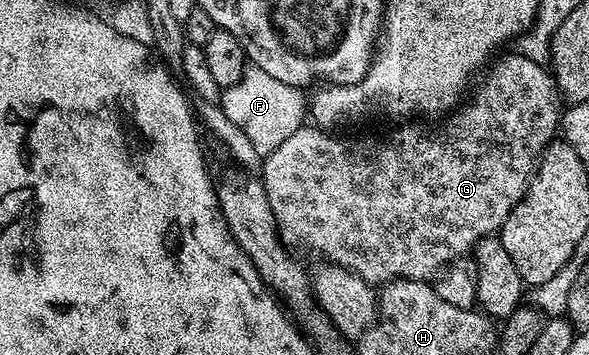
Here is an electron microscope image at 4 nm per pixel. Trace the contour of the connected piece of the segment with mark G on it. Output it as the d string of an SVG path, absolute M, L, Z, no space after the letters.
M519 54L503 56L501 55L483 73L482 79L475 85L475 88L477 87L476 93L474 93L474 88L471 95L445 119L449 120L437 132L423 132L420 128L400 128L389 140L375 140L374 137L368 136L364 141L360 141L343 140L340 136L332 136L336 134L323 128L303 126L282 142L273 153L263 157L262 183L270 210L274 214L274 222L280 235L280 241L284 243L284 247L289 250L305 248L306 251L321 256L321 261L336 264L339 268L345 268L358 274L368 284L383 286L389 280L396 279L431 281L433 278L439 277L448 265L463 261L464 255L467 252L469 255L475 249L478 241L499 233L510 210L514 210L514 206L527 192L529 181L540 163L541 156L544 155L545 148L553 143L555 136L552 135L555 132L557 135L562 124L562 108L561 105L556 105L558 89L553 73L545 65L534 62L525 56Z

